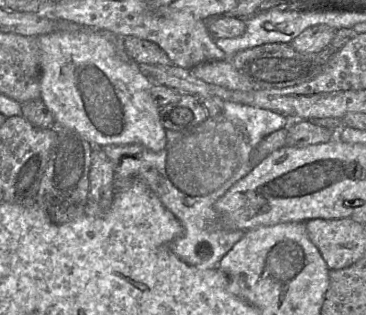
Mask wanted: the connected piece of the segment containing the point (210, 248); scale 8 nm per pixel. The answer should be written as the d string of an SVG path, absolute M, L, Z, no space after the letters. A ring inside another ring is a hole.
M223 101L223 105L225 110L223 119L209 117L189 132L167 130L167 145L161 151L154 152L140 144L100 147L113 163L114 187L115 179L119 178L133 177L142 181L183 226L183 234L171 244L172 251L185 263L203 269L218 268L221 259L244 234L241 230L232 231L222 227L214 208L215 202L253 169L253 152L260 142L269 134L288 128L297 119L240 103Z

